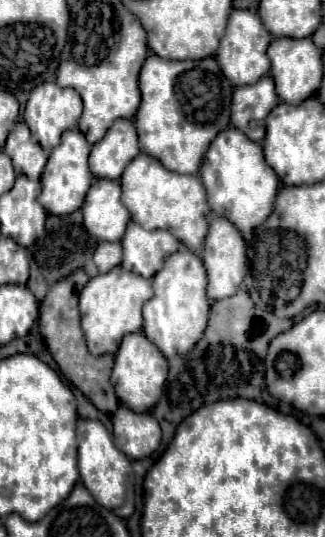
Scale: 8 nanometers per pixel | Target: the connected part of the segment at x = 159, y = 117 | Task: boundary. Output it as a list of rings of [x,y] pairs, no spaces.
[[[148,55],[140,69],[142,103],[134,115],[136,133],[143,153],[154,155],[174,173],[198,173],[210,141],[230,125],[230,93],[214,57],[200,61],[168,61]]]

